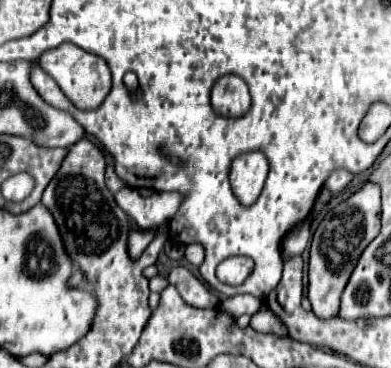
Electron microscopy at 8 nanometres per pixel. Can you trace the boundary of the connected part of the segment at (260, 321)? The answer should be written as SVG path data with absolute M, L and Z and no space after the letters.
M261 303L259 311L251 317L251 327L257 331L269 331L269 333L277 333L277 335L285 335L285 325L269 311L269 307L265 303Z

